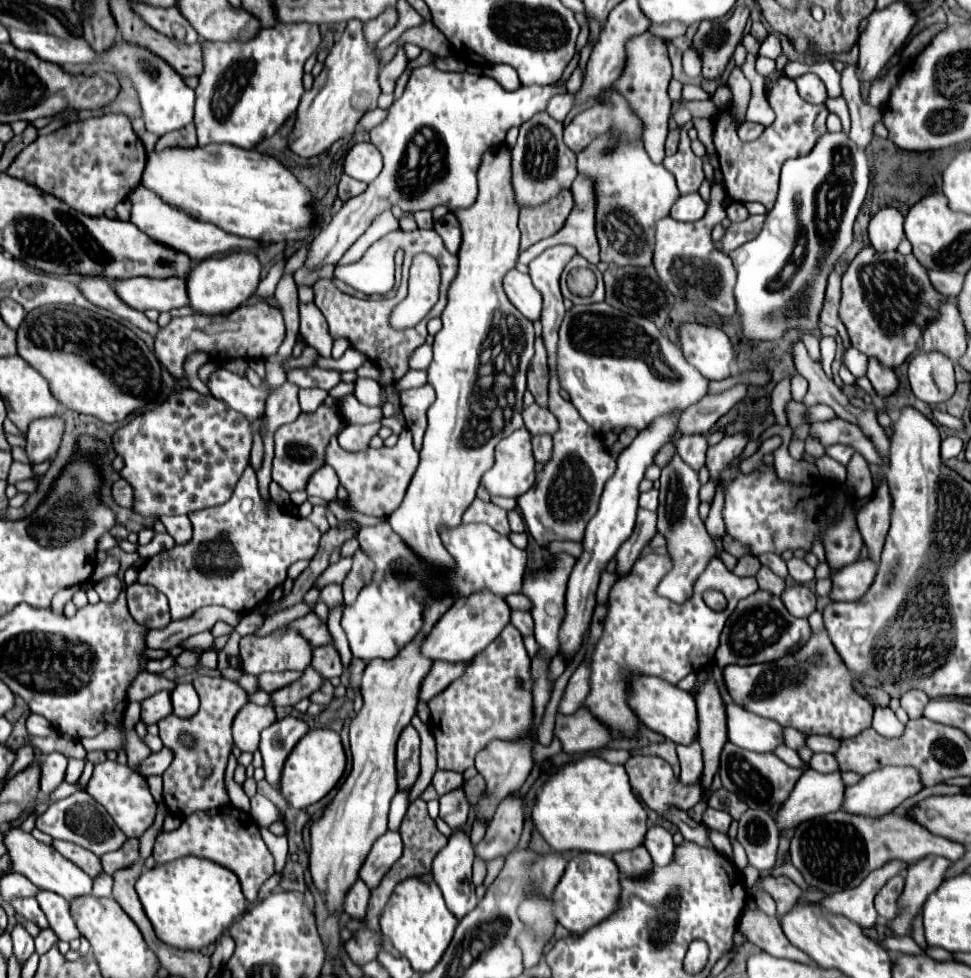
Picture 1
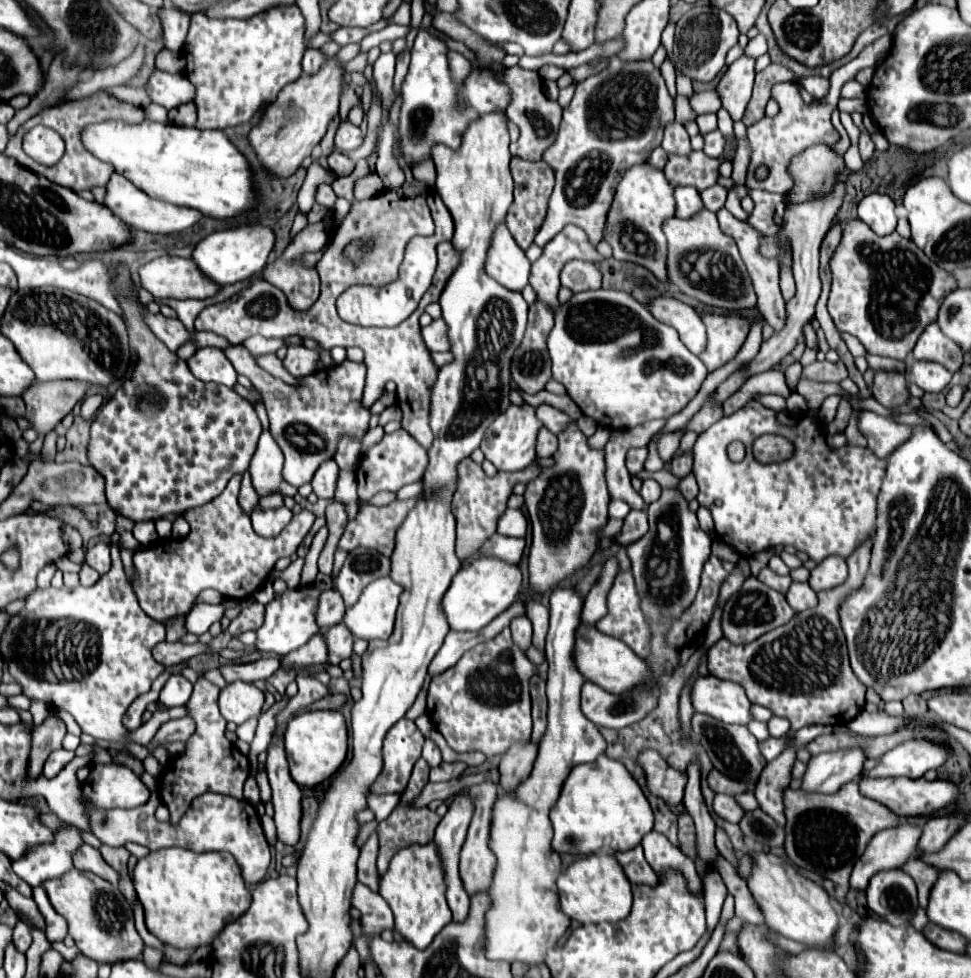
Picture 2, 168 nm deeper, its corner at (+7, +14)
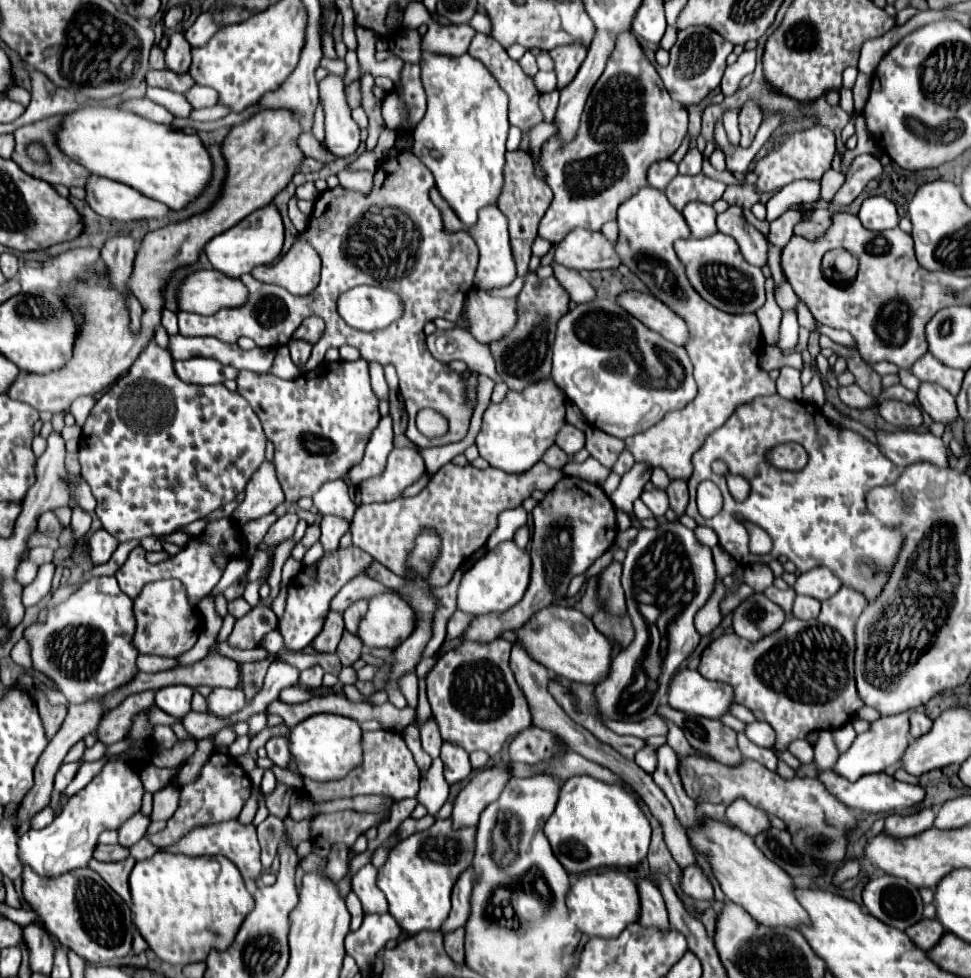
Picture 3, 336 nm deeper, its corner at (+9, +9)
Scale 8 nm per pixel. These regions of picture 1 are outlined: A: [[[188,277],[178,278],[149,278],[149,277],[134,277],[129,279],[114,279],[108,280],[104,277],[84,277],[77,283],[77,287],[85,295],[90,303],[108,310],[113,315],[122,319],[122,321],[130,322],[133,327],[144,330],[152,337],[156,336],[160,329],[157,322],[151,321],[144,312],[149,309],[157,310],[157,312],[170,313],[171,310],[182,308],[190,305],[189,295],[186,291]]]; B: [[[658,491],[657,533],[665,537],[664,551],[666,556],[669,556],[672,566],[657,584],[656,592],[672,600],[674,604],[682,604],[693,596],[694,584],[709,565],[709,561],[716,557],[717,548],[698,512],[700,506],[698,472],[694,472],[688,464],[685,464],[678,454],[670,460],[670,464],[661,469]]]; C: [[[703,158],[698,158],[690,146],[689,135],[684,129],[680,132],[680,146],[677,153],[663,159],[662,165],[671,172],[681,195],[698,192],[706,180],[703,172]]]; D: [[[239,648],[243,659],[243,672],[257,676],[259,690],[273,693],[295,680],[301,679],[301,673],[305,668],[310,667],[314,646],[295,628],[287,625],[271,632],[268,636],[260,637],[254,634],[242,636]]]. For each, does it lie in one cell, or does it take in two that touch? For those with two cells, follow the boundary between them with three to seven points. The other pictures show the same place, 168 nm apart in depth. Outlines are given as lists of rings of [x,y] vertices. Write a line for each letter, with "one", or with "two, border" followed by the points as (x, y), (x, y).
A: two, border (111, 282), (110, 284), (114, 292), (123, 302), (143, 312)
B: one
C: one
D: two, border (302, 672), (297, 670), (265, 671), (257, 677)

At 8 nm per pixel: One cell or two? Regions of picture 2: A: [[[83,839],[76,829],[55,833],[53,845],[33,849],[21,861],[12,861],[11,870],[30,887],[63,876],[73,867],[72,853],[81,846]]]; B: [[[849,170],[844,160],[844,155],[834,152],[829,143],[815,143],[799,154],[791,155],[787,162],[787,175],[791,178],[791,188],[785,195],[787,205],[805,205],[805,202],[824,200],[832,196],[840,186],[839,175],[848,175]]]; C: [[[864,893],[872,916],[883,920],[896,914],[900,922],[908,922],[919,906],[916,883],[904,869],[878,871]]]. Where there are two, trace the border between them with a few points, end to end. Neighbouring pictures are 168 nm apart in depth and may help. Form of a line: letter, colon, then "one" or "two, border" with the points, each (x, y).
A: one
B: one
C: one

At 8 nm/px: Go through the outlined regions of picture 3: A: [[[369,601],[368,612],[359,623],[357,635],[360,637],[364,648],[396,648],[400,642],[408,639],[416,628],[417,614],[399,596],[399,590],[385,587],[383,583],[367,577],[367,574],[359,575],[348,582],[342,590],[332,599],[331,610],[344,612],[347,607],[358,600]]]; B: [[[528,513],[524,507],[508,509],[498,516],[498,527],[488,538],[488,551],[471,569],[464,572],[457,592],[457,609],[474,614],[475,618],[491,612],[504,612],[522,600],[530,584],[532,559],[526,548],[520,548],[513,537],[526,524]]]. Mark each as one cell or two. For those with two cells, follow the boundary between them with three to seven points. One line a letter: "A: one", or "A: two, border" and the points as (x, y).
A: two, border (398, 594), (392, 591), (383, 592), (376, 594), (368, 600)
B: two, border (512, 540), (503, 540), (488, 550)

